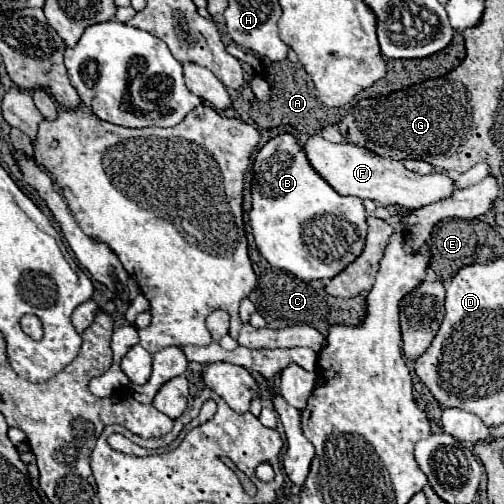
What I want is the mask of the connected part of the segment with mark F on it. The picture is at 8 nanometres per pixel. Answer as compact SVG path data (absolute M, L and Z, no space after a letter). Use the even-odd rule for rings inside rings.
M314 134L304 144L306 156L312 164L312 168L338 192L344 196L358 196L358 198L370 198L382 206L396 204L402 208L420 208L426 204L432 204L440 198L446 198L454 190L454 180L444 172L432 172L428 176L420 176L416 172L410 172L404 168L402 162L392 158L382 158L366 148L340 142L330 144L322 136Z

